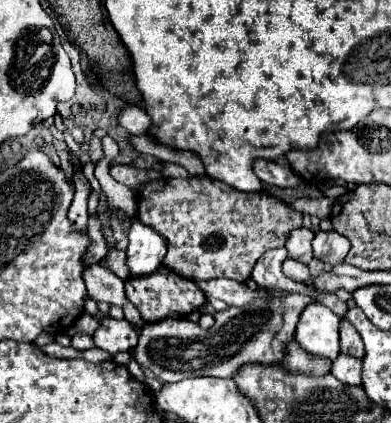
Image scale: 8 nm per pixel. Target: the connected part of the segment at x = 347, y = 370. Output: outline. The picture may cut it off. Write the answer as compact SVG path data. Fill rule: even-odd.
M339 354L337 360L331 366L331 374L341 380L343 384L361 384L361 368L363 362L359 358L353 358L349 354Z

